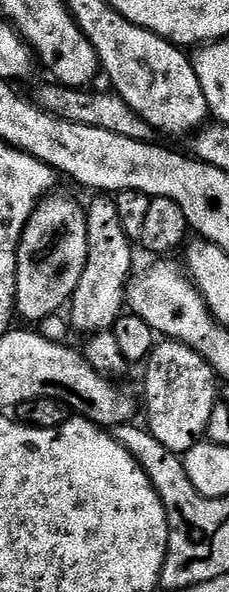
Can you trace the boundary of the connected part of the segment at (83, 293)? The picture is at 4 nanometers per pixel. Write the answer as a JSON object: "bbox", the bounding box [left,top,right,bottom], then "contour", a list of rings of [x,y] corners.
{"bbox":[68,197,131,333],"contour":[[[94,197],[85,212],[88,257],[74,294],[68,300],[68,312],[70,311],[70,323],[76,330],[98,333],[101,327],[109,328],[114,320],[123,314],[124,288],[131,274],[130,243],[126,240],[128,232],[118,218],[118,204],[113,198]]]}

